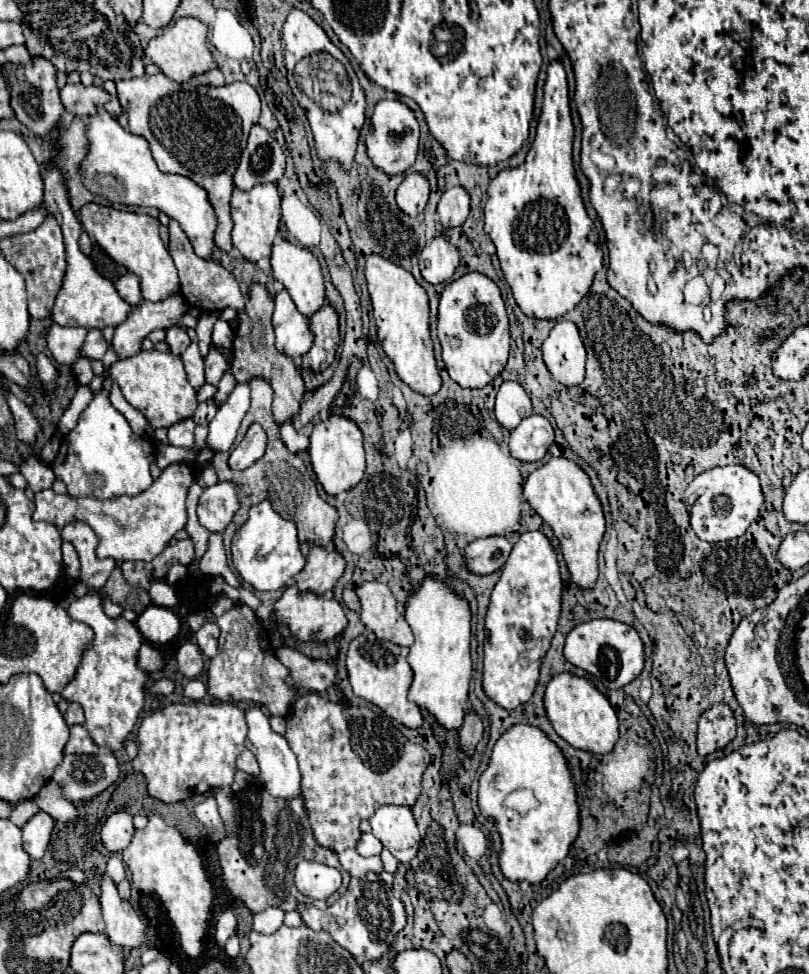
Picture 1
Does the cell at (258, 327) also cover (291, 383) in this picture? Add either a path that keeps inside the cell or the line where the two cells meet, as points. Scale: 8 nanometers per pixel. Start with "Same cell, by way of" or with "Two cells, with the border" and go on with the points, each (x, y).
Same cell, by way of (280, 362), (287, 371)

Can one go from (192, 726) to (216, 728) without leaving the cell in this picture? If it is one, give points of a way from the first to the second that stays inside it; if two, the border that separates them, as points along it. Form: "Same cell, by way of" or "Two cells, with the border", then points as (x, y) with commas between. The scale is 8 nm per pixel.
Same cell, by way of (207, 722)

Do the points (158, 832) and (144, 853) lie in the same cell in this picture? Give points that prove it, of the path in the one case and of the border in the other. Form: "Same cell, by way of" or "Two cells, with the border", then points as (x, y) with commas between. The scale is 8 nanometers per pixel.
Same cell, by way of (148, 843)

